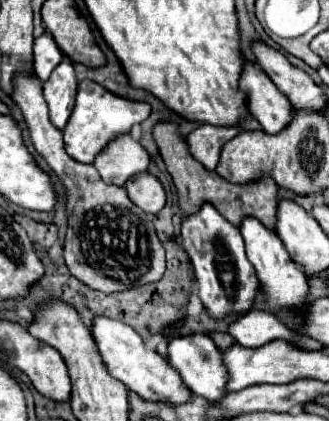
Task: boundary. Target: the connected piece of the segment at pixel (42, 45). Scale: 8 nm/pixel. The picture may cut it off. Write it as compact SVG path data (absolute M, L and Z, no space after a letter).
M43 32L39 38L35 38L35 46L33 46L33 66L35 66L35 74L39 76L41 82L45 82L49 78L49 74L53 72L53 68L63 60L61 50L57 48L53 36L49 32Z

